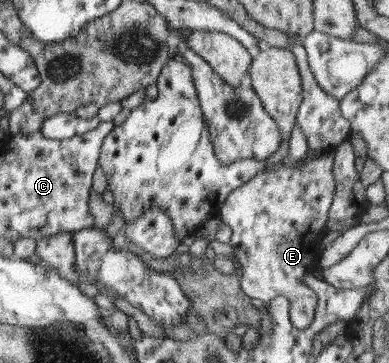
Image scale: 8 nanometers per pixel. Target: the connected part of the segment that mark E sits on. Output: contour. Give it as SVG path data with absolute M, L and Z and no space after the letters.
M334 150L308 153L301 163L272 165L268 170L260 171L246 184L228 193L218 210L221 220L229 225L231 238L229 246L234 249L234 258L242 268L241 290L250 298L271 303L278 296L286 296L290 302L290 320L298 329L310 326L316 313L316 294L301 282L304 275L314 272L316 260L321 250L325 224L335 195L333 177Z

